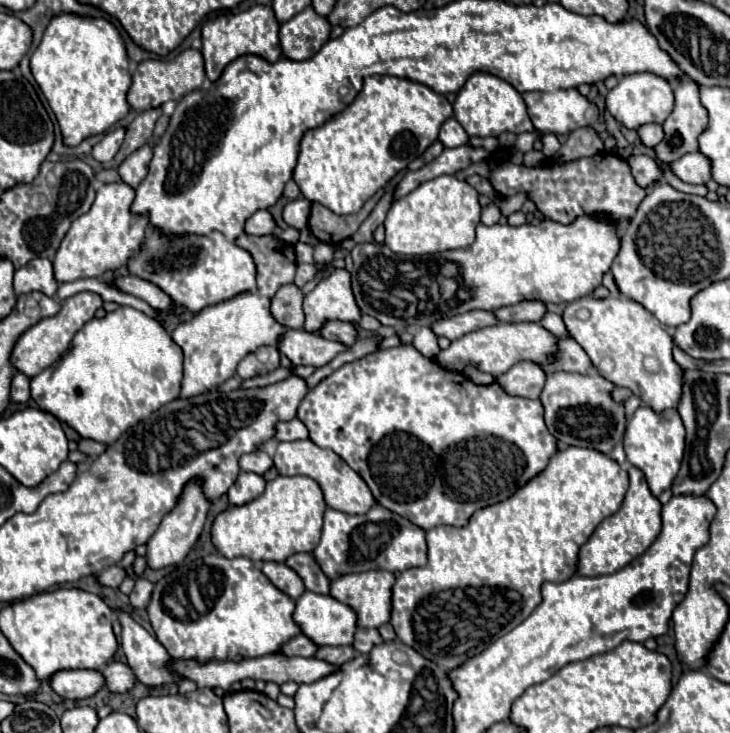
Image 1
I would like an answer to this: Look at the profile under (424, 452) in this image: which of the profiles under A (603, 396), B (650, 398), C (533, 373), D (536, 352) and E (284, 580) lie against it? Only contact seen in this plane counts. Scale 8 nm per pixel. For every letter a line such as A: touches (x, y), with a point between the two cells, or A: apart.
A: touches (545, 422)
B: apart
C: touches (514, 394)
D: touches (446, 368)
E: apart

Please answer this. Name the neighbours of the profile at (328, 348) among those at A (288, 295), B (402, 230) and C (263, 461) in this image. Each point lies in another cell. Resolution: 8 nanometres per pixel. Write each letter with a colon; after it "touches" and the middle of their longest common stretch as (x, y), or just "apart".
A: touches (294, 329)
B: apart
C: apart

